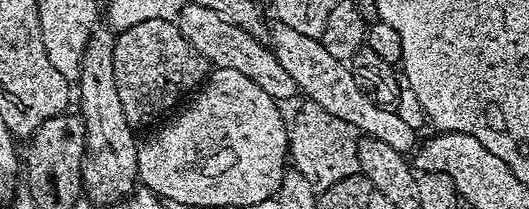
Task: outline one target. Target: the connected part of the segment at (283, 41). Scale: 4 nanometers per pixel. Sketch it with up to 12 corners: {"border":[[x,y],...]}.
{"border":[[281,23],[270,33],[299,94],[404,155],[420,137],[372,103],[349,64]]}

